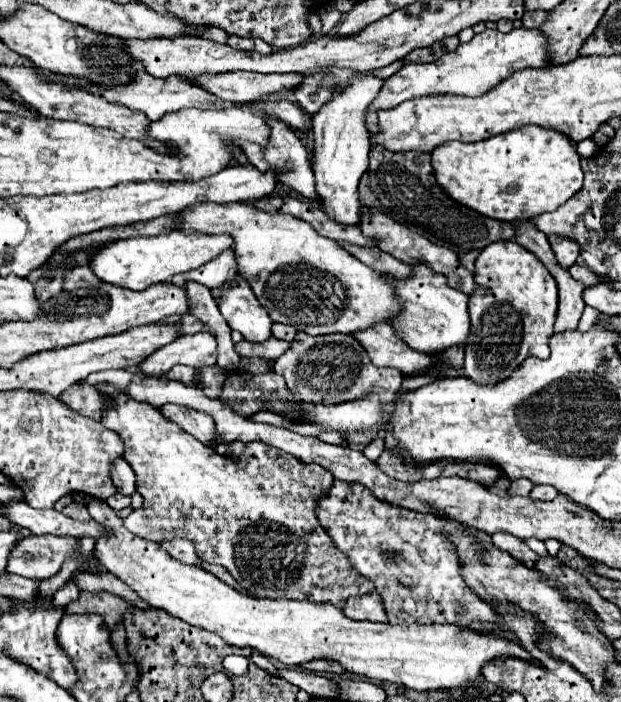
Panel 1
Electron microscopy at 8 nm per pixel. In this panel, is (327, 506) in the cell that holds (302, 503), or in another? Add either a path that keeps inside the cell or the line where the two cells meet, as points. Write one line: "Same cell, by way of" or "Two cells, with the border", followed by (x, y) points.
Two cells, with the border (334, 480), (333, 485), (330, 485), (326, 493), (322, 493), (317, 498), (317, 507), (315, 508), (321, 526), (324, 526), (327, 534), (329, 534)

